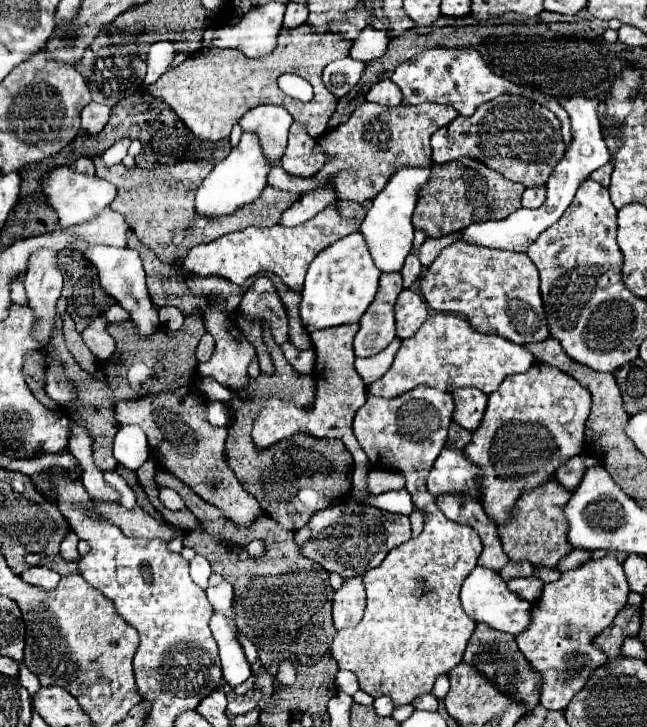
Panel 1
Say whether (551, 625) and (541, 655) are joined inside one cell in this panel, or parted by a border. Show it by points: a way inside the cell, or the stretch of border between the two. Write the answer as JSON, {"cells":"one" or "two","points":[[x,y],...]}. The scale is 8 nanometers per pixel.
{"cells":"one","points":[[546,639]]}

